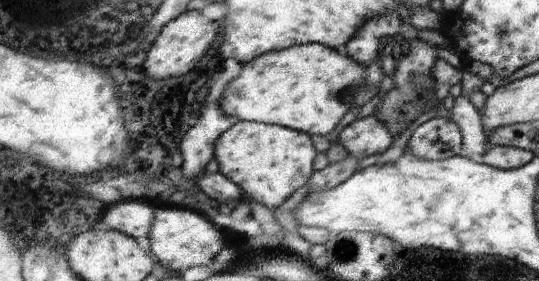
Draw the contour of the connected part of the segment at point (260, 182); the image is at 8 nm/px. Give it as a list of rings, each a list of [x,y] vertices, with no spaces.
[[[239,120],[235,128],[219,138],[215,160],[221,166],[219,172],[231,178],[237,186],[241,186],[243,194],[251,202],[259,202],[275,210],[285,204],[295,190],[313,180],[317,154],[319,152],[315,150],[311,134],[307,132],[275,124]]]

